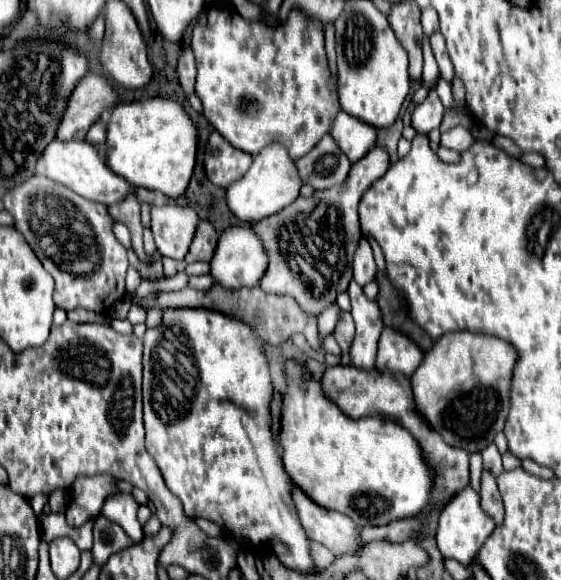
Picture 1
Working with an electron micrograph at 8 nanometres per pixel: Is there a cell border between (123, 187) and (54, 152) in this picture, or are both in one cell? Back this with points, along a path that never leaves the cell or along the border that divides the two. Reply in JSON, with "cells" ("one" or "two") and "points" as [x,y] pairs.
{"cells":"one","points":[[96,177],[79,173]]}

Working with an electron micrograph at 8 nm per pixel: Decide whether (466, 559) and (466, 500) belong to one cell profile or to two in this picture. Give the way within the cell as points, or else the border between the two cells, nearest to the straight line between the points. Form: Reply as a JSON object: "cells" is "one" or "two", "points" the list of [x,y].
{"cells":"one","points":[[472,528]]}

